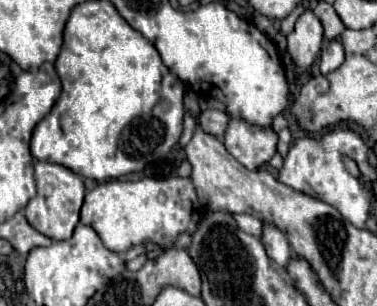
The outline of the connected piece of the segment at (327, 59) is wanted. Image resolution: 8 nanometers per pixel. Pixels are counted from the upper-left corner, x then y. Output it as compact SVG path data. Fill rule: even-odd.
M335 38L335 40L327 42L321 50L321 56L319 56L321 74L329 74L329 72L337 70L337 66L341 66L341 62L343 62L343 44Z

